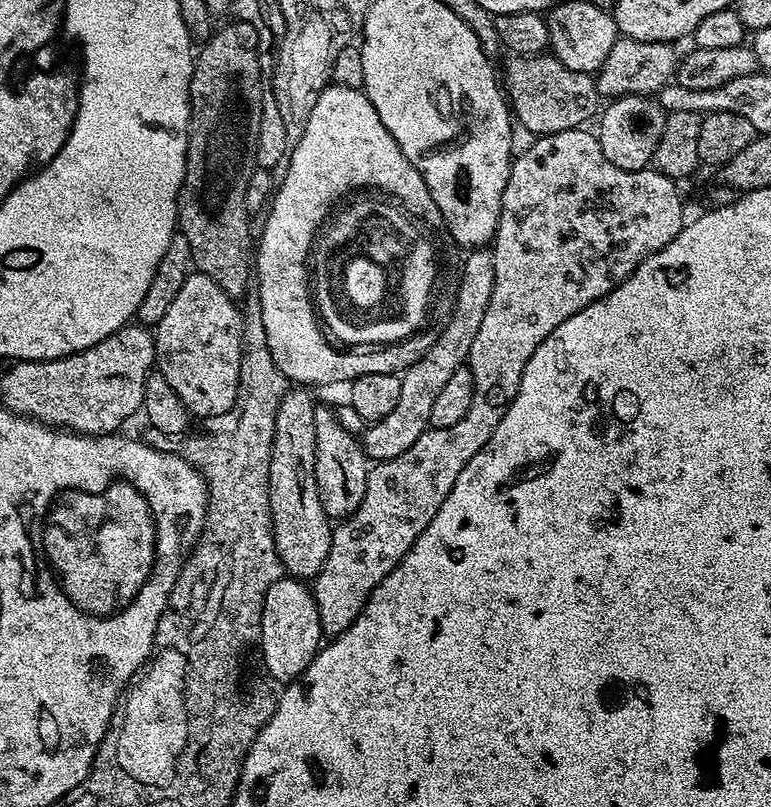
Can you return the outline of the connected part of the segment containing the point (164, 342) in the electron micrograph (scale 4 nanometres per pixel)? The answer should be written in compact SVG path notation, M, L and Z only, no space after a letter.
M193 271L182 282L182 290L174 297L174 303L166 309L162 322L154 326L156 341L155 367L170 382L170 390L178 394L178 398L187 406L193 417L211 418L218 414L226 414L236 401L240 385L240 339L244 329L244 318L237 301L214 282L206 274Z

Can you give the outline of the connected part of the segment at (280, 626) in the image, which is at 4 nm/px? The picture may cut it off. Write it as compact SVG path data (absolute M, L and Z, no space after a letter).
M285 575L266 591L262 606L258 645L264 668L276 680L291 682L298 679L312 664L322 647L322 622L318 618L316 593L303 579Z

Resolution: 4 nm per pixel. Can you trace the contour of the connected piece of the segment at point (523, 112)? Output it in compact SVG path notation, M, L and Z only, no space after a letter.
M551 54L513 55L511 59L504 72L502 68L502 87L515 119L537 138L587 125L587 120L597 115L596 103L601 103L602 97L589 73L570 70Z

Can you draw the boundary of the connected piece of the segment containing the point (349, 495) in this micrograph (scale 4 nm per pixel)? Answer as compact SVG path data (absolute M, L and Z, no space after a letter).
M317 407L314 426L316 427L314 470L322 506L330 518L343 518L354 514L354 510L358 510L362 498L366 498L366 482L370 467L370 461L364 455L361 441L341 426L331 407Z

